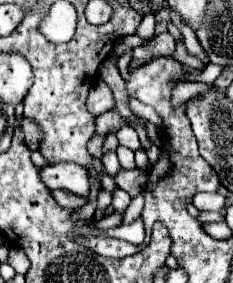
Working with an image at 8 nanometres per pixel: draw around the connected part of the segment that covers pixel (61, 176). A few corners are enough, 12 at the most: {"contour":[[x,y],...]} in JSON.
{"contour":[[75,163],[48,165],[41,178],[51,190],[90,192],[87,170]]}

